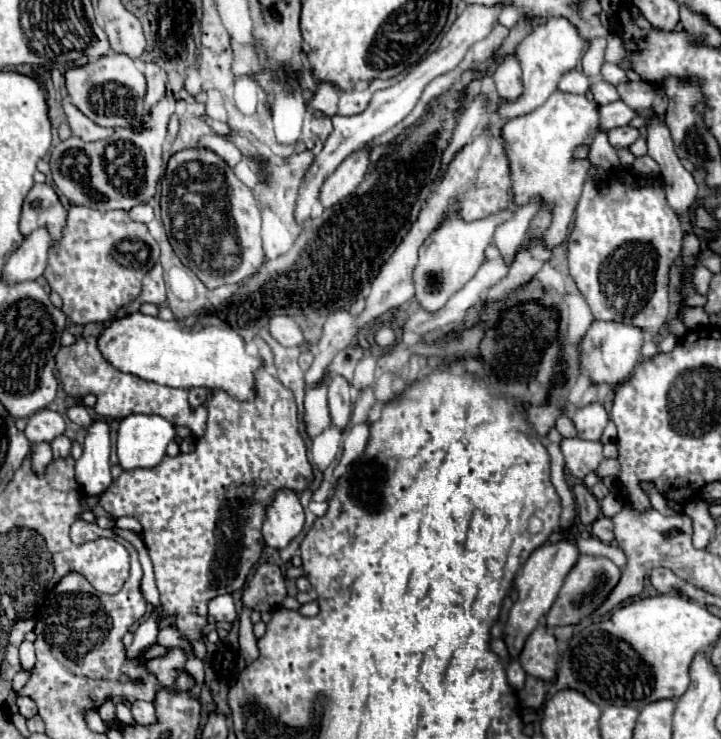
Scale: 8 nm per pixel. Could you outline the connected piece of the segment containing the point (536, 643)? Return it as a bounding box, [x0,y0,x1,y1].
[518,626,558,682]

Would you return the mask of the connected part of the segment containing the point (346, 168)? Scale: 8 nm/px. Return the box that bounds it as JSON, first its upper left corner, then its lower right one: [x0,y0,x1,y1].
[320,148,370,208]

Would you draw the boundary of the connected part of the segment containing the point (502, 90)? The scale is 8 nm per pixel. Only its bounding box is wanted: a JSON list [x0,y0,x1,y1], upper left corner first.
[492,56,522,102]

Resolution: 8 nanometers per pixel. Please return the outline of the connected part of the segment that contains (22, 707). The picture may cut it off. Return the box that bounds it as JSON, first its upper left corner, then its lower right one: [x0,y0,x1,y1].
[18,696,36,720]

